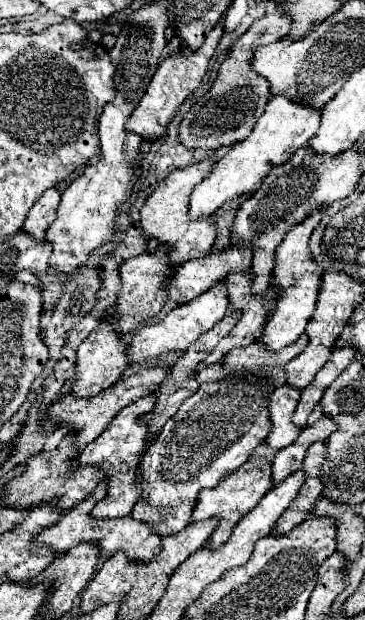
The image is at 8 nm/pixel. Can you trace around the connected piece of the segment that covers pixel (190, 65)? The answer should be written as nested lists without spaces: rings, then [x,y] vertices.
[[[217,23],[217,27],[207,35],[203,47],[199,47],[197,51],[187,51],[187,49],[181,49],[177,53],[173,53],[173,57],[167,57],[159,69],[155,71],[143,99],[139,101],[137,109],[131,113],[125,129],[127,131],[135,131],[137,135],[141,135],[143,141],[155,141],[155,139],[161,139],[165,137],[167,133],[167,125],[169,121],[173,119],[177,107],[199,87],[199,83],[203,81],[203,75],[209,67],[209,59],[213,57],[215,53],[215,47],[217,43],[221,41],[221,35],[223,35],[223,27],[221,23]]]

